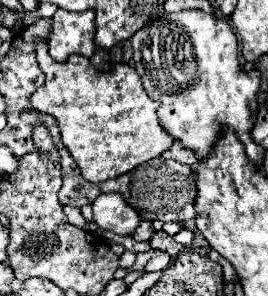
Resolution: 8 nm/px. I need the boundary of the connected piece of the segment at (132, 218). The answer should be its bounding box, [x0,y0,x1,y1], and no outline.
[93,192,141,234]

